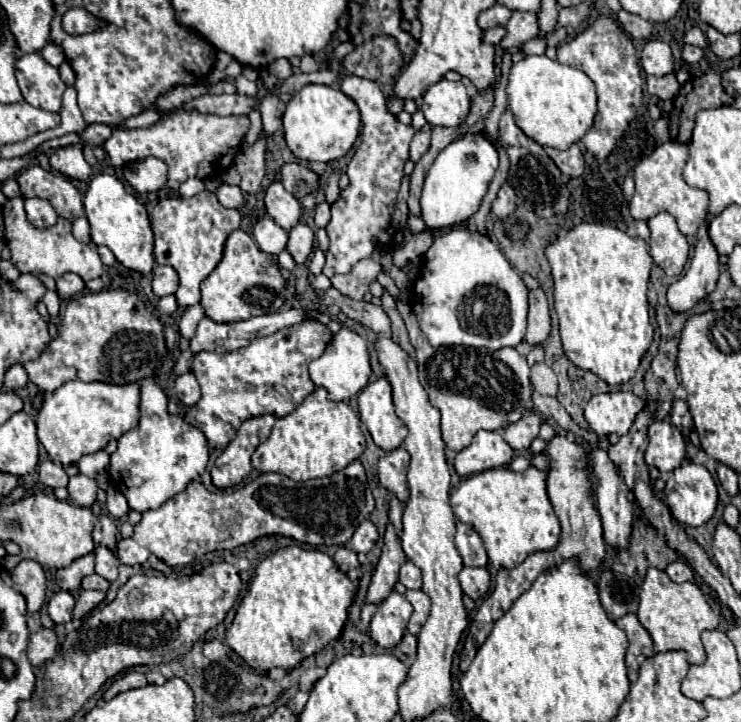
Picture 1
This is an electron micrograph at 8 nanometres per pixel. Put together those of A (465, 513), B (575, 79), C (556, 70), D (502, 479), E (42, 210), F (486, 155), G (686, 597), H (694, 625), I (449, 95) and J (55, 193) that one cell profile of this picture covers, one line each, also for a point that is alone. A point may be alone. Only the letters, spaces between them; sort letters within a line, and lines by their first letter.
A D
B C
E
F
G H
I
J

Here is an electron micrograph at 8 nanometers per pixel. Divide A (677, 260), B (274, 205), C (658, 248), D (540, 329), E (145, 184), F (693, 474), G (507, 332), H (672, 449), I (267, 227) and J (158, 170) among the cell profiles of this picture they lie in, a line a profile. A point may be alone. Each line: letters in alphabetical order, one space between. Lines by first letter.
A C
B
D
E J
F
G
H
I

